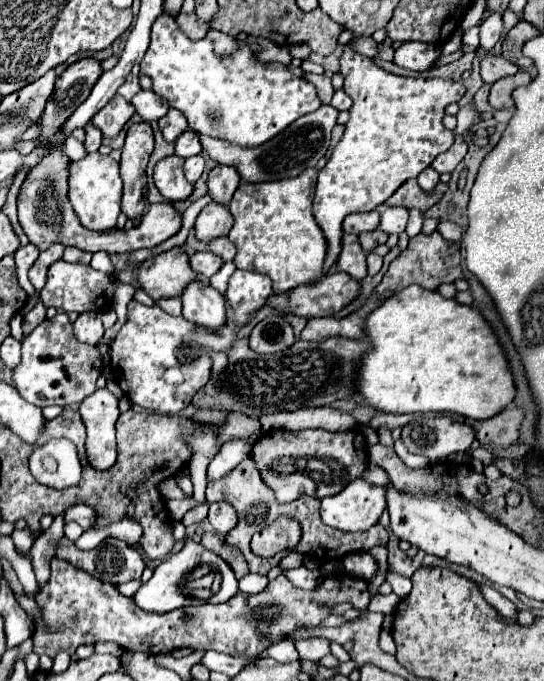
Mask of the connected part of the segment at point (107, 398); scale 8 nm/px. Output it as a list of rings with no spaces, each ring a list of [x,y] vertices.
[[[97,388],[81,402],[81,418],[87,428],[87,460],[97,470],[107,470],[115,458],[117,398],[107,388]]]

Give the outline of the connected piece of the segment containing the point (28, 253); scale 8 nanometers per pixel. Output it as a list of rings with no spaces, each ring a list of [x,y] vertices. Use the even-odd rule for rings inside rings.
[[[35,244],[21,246],[21,248],[13,254],[13,258],[15,258],[15,264],[17,264],[19,284],[21,284],[21,288],[31,296],[31,294],[33,294],[33,284],[31,284],[27,272],[29,272],[29,268],[35,264],[35,260],[39,258],[39,248],[37,248]]]

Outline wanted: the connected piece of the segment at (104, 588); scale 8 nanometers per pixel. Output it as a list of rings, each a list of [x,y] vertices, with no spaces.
[[[51,560],[51,578],[37,594],[37,606],[49,628],[35,628],[33,652],[55,658],[59,652],[73,656],[79,644],[93,644],[109,640],[129,652],[169,654],[177,648],[189,646],[193,650],[217,650],[237,658],[261,656],[271,644],[295,634],[295,630],[313,630],[327,616],[331,608],[341,602],[351,602],[355,608],[367,608],[371,600],[369,582],[351,574],[331,574],[323,578],[313,590],[297,588],[285,574],[279,574],[259,594],[237,592],[225,604],[201,604],[193,608],[179,608],[167,614],[143,614],[131,606],[131,598],[119,594],[111,584],[105,584],[85,570],[79,570],[65,560]]]

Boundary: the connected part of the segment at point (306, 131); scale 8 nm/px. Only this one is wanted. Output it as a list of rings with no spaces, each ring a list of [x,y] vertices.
[[[323,104],[319,110],[305,114],[297,118],[287,130],[283,130],[279,136],[271,138],[263,146],[257,148],[241,148],[227,140],[219,140],[207,134],[197,134],[201,140],[203,150],[219,164],[235,166],[243,180],[247,182],[267,182],[267,180],[281,180],[281,178],[293,178],[299,176],[305,168],[317,166],[319,158],[327,154],[329,142],[331,142],[331,130],[337,124],[339,110],[335,110],[329,104]]]

